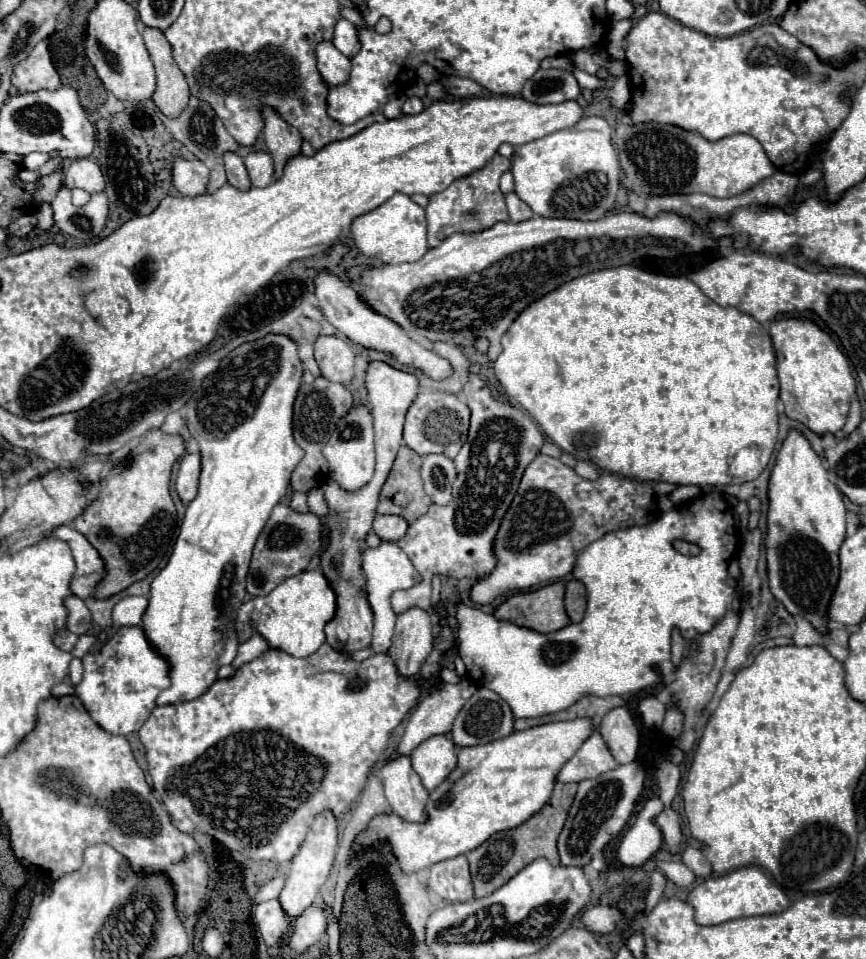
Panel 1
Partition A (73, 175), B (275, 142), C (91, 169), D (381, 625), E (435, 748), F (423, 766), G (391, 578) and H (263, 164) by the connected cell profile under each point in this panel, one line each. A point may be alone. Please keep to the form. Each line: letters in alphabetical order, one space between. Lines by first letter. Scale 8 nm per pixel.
A C
B
D G
E F
H

